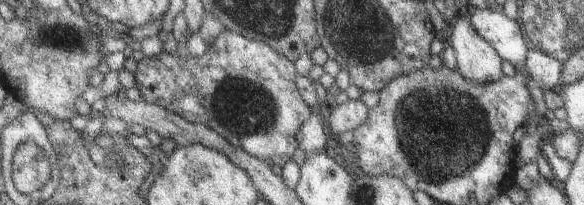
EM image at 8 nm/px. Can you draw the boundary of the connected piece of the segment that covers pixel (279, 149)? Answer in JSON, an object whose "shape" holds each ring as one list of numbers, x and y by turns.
{"shape":[[221,29,214,42,207,48,204,46,198,55,183,58,177,53,163,50,153,57,144,56,138,62,134,75,138,81,136,88,140,90,144,101,155,102,192,123,206,125,236,148,241,148,270,166,282,168,292,160,294,150,299,147,295,136,314,108,304,100,297,86,299,75,291,60,274,52,266,43,249,40,227,29]]}

